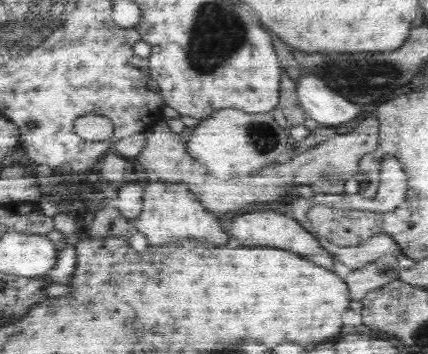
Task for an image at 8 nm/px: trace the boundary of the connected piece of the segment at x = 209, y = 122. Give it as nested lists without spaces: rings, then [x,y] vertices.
[[[225,108],[200,120],[186,144],[186,153],[190,159],[202,165],[208,175],[228,180],[260,172],[262,166],[276,163],[276,158],[281,160],[291,146],[290,133],[276,124],[272,112],[250,114],[249,111]]]

